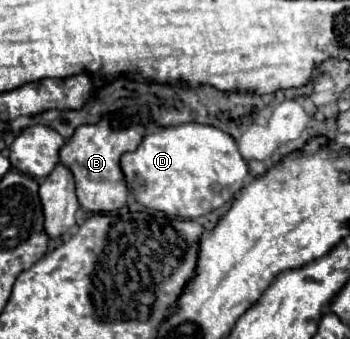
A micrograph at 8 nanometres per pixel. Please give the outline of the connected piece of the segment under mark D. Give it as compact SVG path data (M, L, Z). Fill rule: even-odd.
M199 123L170 127L152 124L150 128L137 151L121 157L129 193L141 205L181 219L197 219L223 207L245 185L249 175L247 161L239 155L231 135Z

